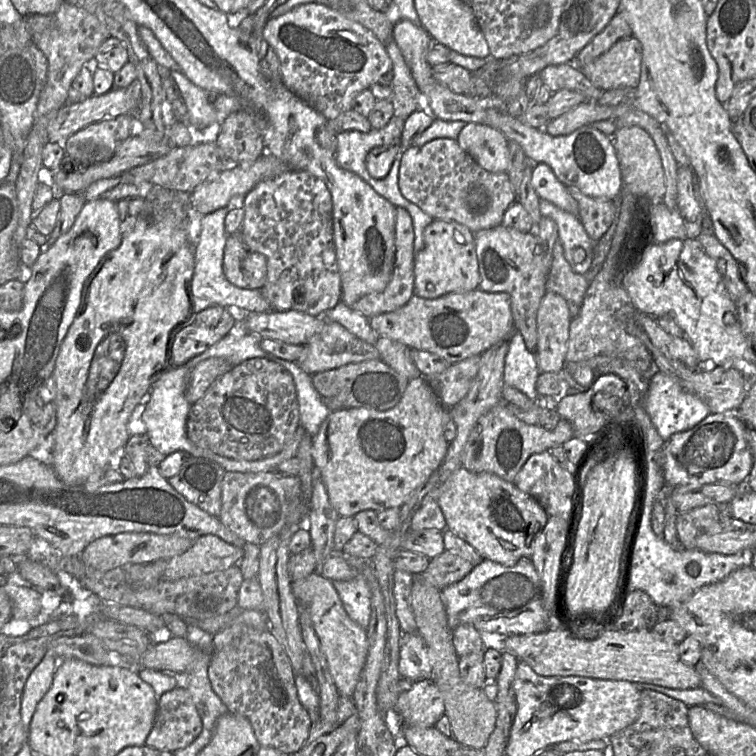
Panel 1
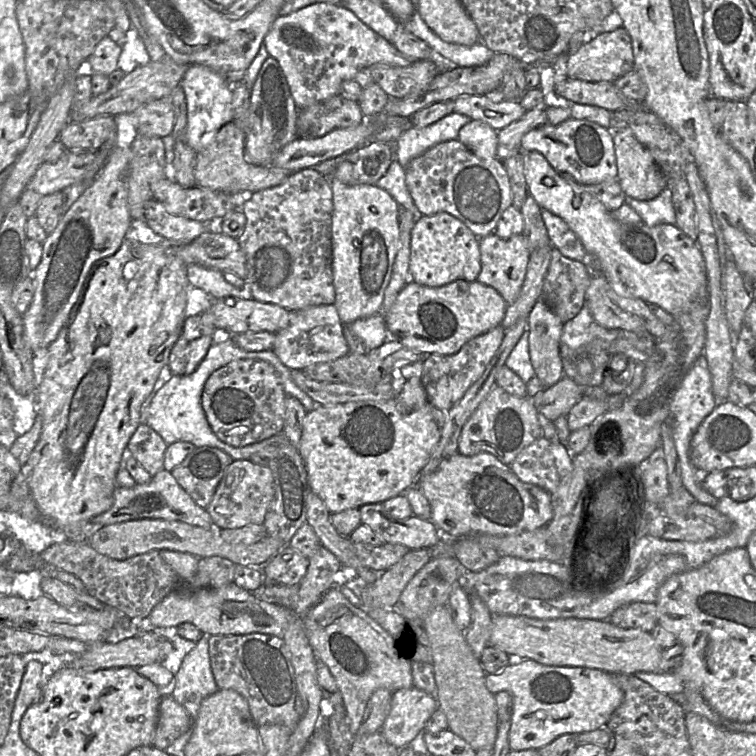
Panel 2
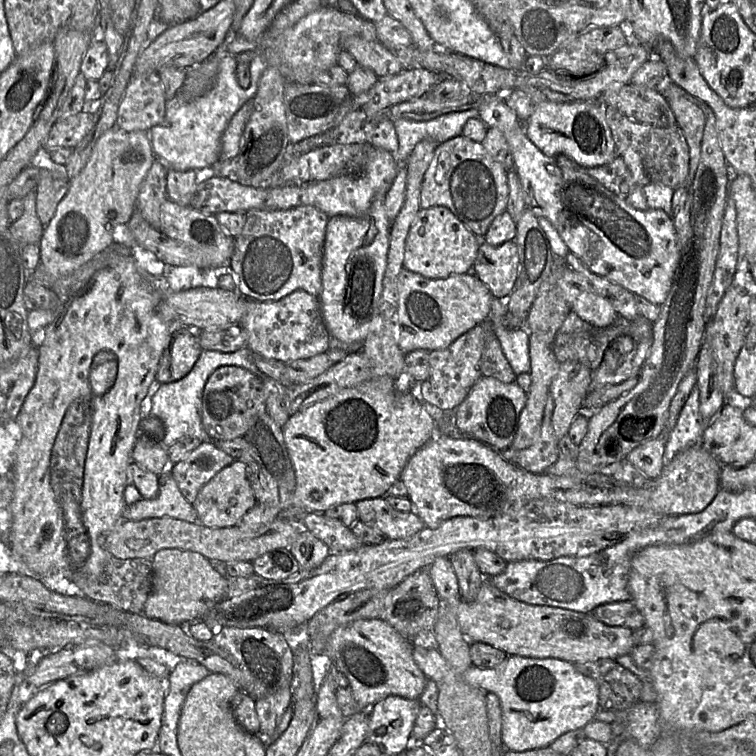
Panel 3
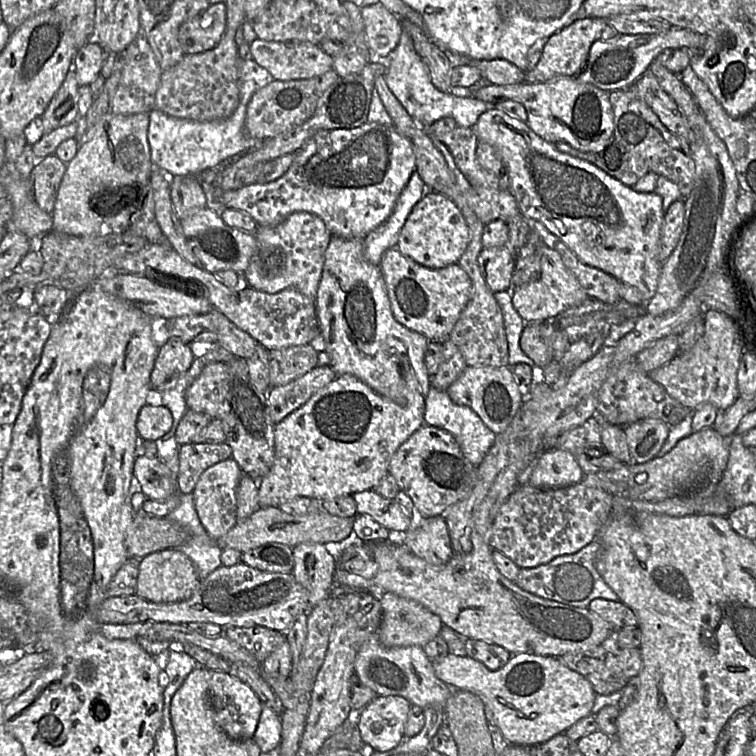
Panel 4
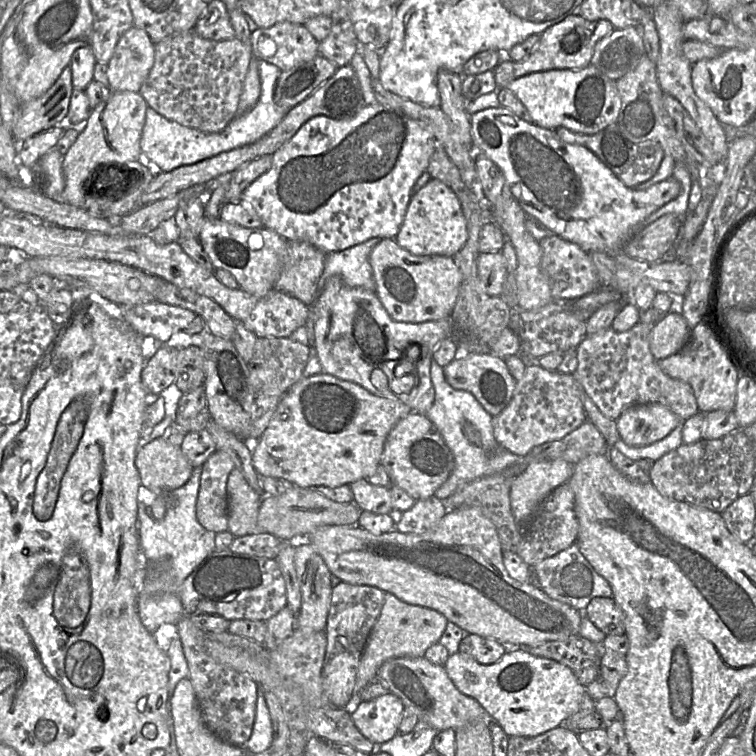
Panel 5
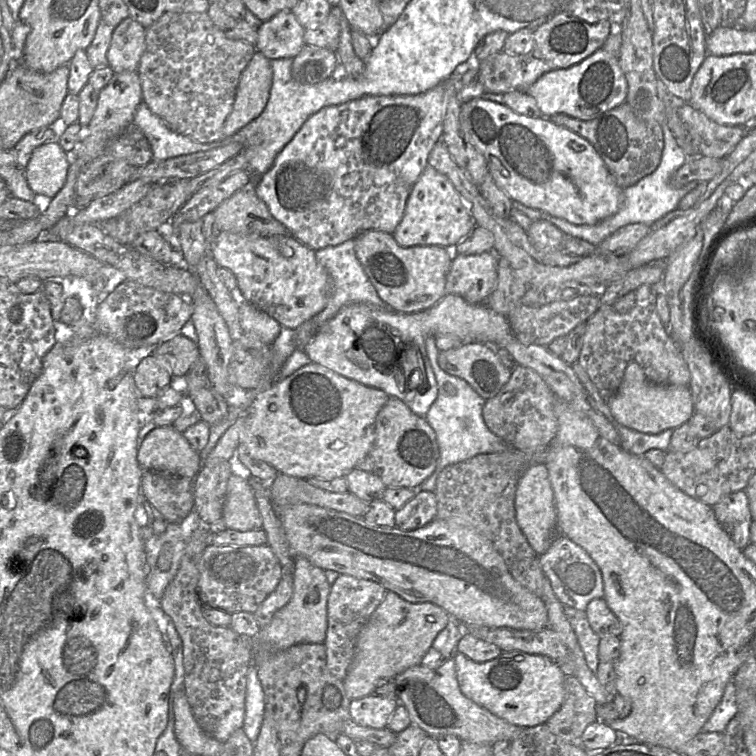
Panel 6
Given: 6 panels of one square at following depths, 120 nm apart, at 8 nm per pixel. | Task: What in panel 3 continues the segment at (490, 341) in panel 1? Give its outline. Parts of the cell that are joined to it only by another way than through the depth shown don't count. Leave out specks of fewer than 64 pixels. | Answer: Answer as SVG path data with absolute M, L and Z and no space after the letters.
M404 267L398 276L397 290L397 344L405 354L417 349L433 351L447 348L462 334L489 318L494 298L488 287L473 272L429 279Z

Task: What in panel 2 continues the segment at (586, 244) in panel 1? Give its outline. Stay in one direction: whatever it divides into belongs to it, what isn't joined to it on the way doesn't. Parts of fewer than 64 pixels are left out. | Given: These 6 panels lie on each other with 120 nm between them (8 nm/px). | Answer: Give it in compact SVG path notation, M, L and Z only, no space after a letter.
M541 209L541 215L552 246L557 248L563 256L584 262L586 250L567 223L546 209Z

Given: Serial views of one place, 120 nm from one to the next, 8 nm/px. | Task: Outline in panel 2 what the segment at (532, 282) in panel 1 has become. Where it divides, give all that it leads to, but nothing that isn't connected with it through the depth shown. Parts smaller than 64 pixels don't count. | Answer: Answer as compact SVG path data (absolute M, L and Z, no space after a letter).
M491 233L479 238L479 251L481 270L477 280L496 289L507 305L513 304L522 289L531 255L526 238L523 234L500 238L495 233Z

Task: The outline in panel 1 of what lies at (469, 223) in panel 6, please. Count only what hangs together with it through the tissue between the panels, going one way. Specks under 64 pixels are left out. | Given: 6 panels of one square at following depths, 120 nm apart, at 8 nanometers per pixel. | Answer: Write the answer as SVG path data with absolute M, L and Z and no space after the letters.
M434 219L423 232L422 246L414 257L414 293L424 299L436 299L449 293L466 293L479 288L480 274L474 233L454 221Z

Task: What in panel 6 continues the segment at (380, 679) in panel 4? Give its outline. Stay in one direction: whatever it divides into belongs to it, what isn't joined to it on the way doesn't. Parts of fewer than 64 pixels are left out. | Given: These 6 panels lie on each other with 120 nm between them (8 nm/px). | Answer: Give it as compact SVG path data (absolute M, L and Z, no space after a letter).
M453 658L437 669L422 665L408 668L394 679L398 701L407 710L412 724L419 726L431 737L454 735L461 741L493 745L499 740L511 742L523 729L492 714L487 709L466 698L460 691Z

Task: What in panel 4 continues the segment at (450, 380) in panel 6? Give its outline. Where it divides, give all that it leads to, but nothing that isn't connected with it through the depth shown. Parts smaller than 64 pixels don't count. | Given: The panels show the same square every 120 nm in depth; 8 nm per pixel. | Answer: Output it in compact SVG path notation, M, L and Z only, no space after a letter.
M431 385L426 397L424 422L453 435L464 457L475 467L478 467L495 442L496 434L483 423L470 407L455 404L447 391L439 391Z

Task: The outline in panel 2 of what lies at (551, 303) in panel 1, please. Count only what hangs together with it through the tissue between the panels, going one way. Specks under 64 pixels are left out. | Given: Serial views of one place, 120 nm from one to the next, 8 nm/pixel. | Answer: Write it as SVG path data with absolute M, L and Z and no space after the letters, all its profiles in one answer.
M541 299L528 316L530 361L544 389L552 387L563 377L560 356L563 325Z

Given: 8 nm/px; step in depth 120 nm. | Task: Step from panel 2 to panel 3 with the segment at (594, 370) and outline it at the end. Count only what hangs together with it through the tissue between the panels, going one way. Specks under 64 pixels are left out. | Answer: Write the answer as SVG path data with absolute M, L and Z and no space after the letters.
M571 311L555 335L553 352L560 363L577 361L586 365L590 371L593 372L601 364L604 353L610 343L623 335L630 336L635 343L652 339L652 323L641 315L633 320L618 316L609 326L596 327L581 319L575 312Z

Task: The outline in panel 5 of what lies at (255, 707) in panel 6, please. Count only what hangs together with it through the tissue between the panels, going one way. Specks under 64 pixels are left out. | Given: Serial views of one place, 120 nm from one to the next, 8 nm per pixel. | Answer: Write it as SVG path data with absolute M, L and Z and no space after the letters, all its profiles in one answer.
M258 685L258 696L256 701L256 713L253 729L244 748L252 754L260 754L270 748L272 738L273 728L270 714L263 691Z

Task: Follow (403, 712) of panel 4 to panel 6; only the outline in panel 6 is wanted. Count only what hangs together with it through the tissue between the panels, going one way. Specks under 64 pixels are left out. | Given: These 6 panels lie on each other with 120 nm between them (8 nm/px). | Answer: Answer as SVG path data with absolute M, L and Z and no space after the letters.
M375 694L350 701L350 718L357 725L374 729L383 729L393 714L399 701Z

